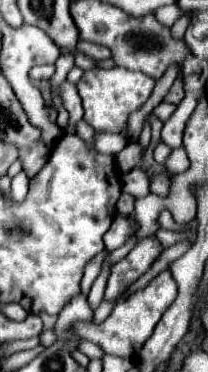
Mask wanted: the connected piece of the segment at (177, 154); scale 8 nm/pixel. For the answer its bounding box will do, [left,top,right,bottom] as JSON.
[165,146,189,174]

